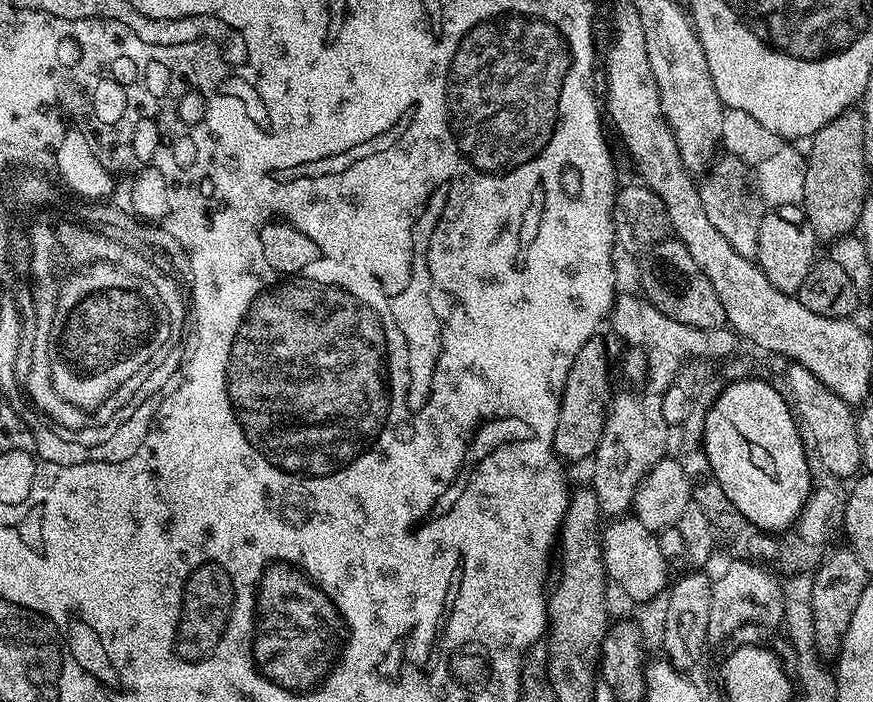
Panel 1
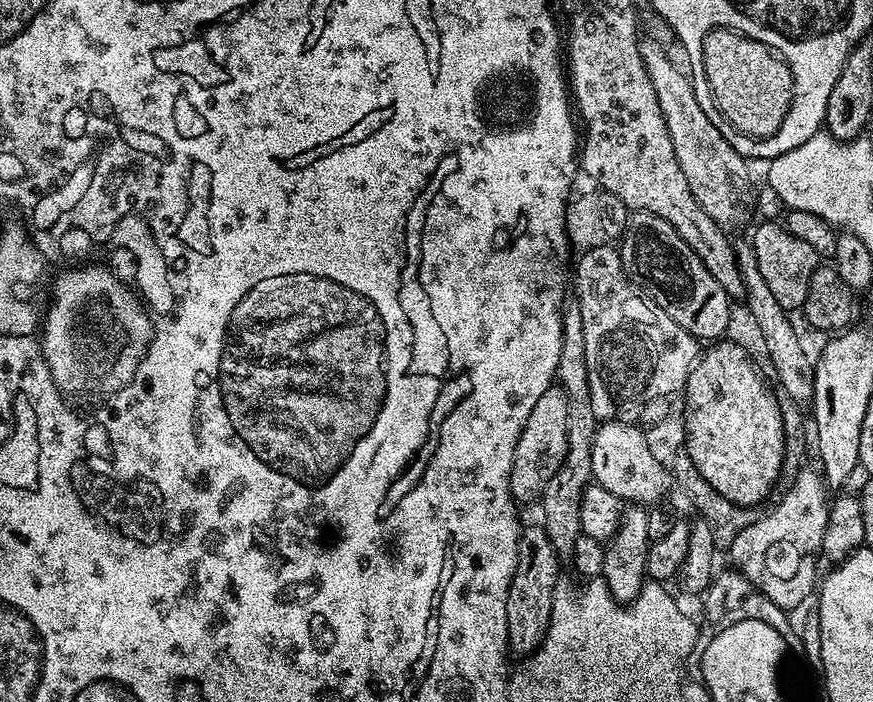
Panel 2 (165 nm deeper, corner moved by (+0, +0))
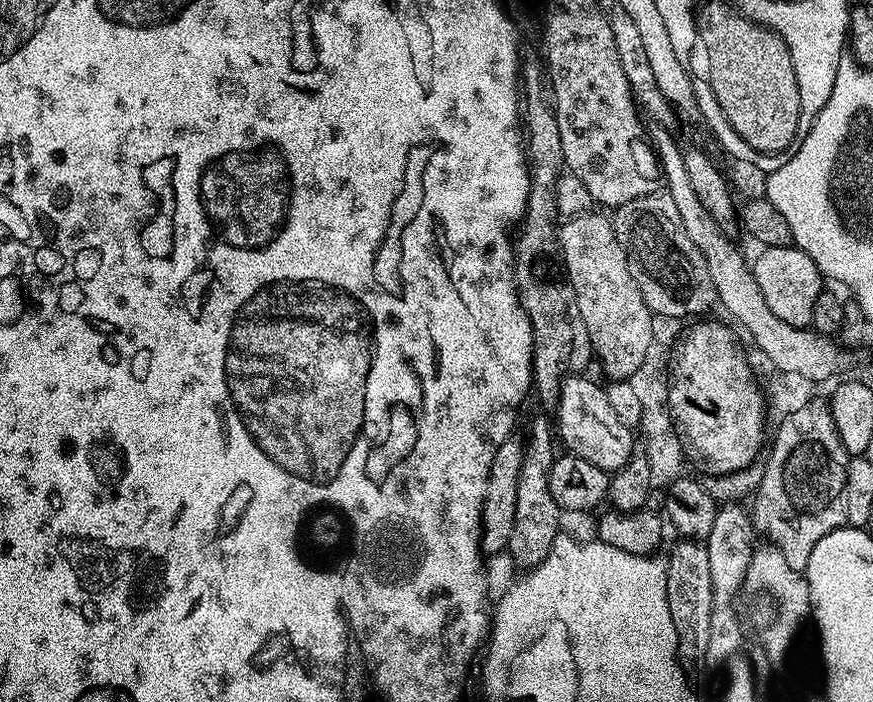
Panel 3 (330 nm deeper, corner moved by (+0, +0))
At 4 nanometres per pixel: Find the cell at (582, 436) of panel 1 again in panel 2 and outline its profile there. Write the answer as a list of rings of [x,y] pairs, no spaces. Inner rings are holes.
[[[553,386],[546,390],[546,394],[542,394],[542,398],[538,398],[534,410],[530,410],[530,418],[526,418],[526,426],[514,450],[514,462],[510,470],[510,490],[512,499],[517,505],[532,504],[535,500],[537,503],[543,497],[550,478],[554,478],[558,466],[564,461],[564,454],[568,449],[566,442],[567,409],[568,399],[564,397],[564,392],[560,387]]]

